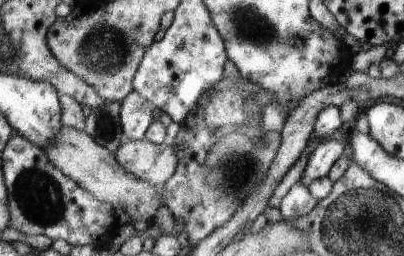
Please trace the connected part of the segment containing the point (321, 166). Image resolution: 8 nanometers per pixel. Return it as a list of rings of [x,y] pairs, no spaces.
[[[333,137],[324,138],[312,150],[300,182],[307,187],[314,179],[327,176],[330,168],[347,149],[341,140]]]

